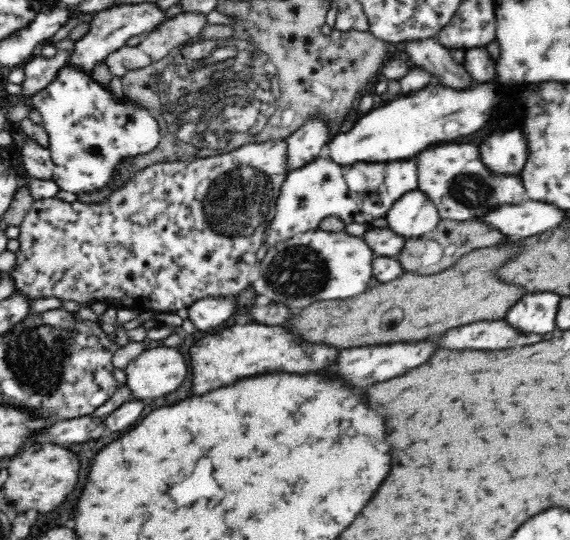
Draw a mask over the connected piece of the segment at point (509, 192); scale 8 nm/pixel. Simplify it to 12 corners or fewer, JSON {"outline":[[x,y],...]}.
{"outline":[[478,145],[417,154],[419,189],[442,219],[481,219],[527,199]]}

